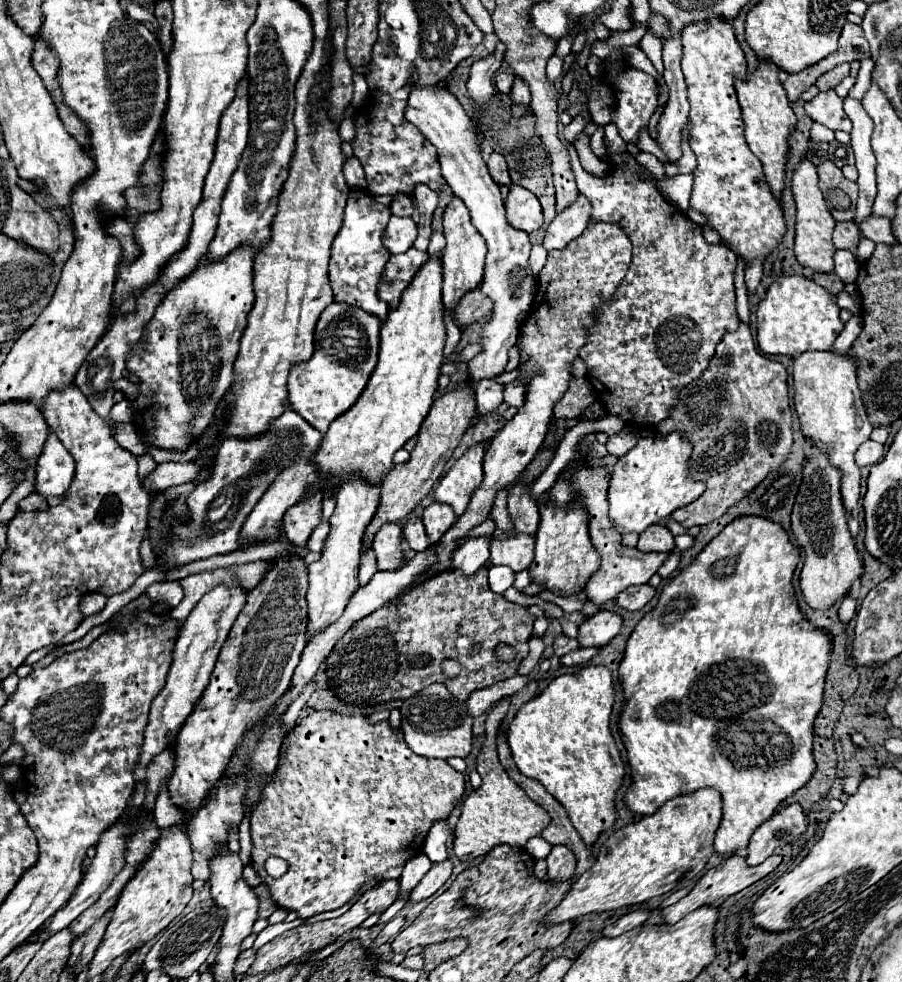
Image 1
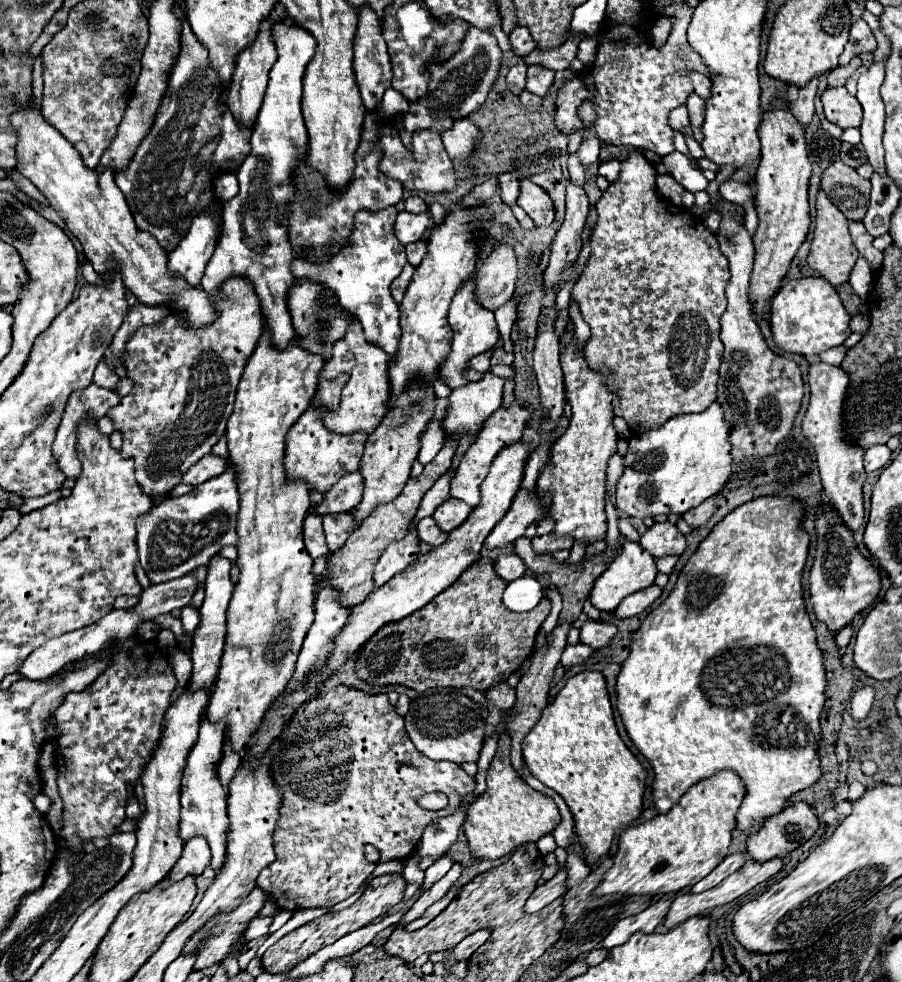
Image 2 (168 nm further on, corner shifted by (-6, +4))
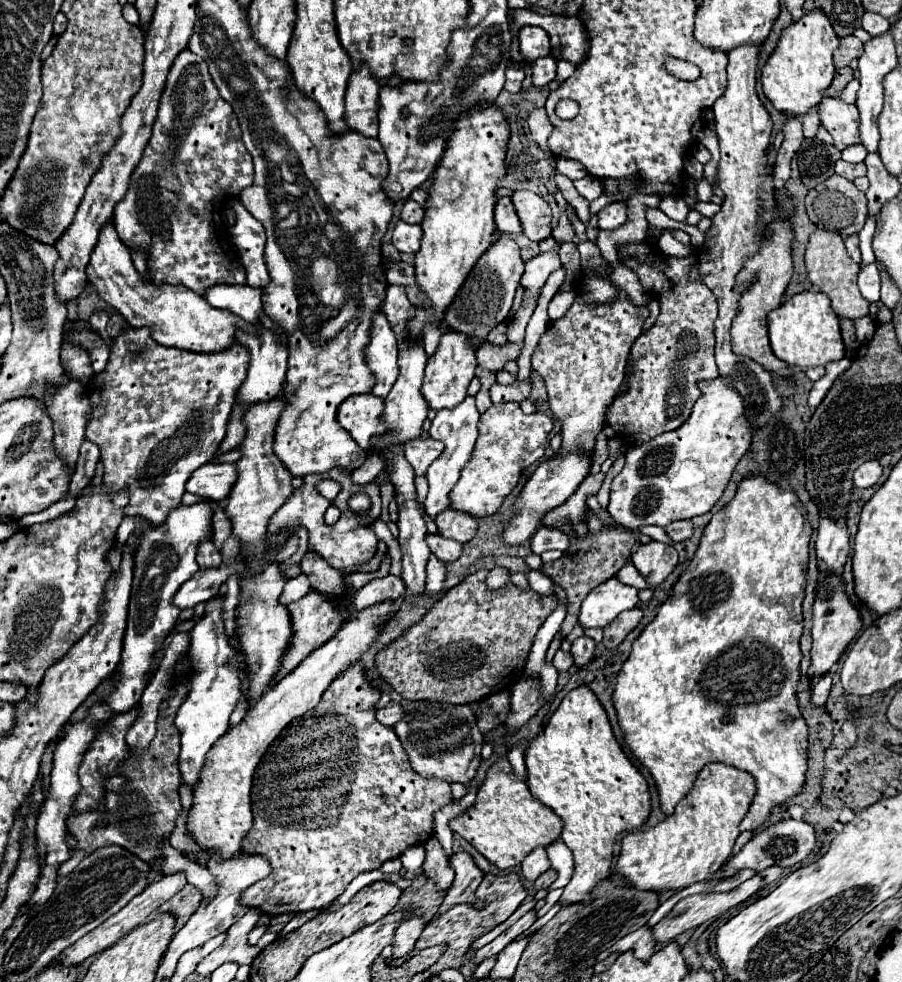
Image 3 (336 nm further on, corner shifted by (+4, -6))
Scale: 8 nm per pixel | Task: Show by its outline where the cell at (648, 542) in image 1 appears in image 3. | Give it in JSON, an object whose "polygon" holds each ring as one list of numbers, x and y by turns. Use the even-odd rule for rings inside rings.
{"polygon":[[651,540,649,544,641,544,637,552,631,556,633,566,645,576,651,590,657,590,663,580,675,570,679,558,677,550,671,544,661,544]]}

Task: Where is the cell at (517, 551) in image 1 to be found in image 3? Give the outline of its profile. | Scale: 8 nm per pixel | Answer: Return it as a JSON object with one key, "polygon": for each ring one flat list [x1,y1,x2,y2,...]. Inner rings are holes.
{"polygon":[[539,528,537,534,531,538,531,550,535,554,543,554,547,550,561,550,565,552,569,546,569,538,561,534,557,528]]}

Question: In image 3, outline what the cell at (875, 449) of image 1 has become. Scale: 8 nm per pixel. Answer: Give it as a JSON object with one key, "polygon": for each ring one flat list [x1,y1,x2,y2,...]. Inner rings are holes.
{"polygon":[[869,460,855,470,853,482,855,482,855,488,869,488,869,486,875,486,881,476,883,476,883,466,877,460]]}

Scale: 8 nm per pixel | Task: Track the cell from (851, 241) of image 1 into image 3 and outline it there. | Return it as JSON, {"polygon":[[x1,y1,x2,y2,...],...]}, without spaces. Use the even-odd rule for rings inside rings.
{"polygon":[[849,236,845,238,845,246,847,246,847,252,849,256,859,264,861,262,861,250,859,250,859,238,857,236]]}

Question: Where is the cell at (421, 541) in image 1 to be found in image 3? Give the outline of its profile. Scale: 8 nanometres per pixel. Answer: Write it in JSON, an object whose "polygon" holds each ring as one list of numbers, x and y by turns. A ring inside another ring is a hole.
{"polygon":[[427,534,427,542,429,542,431,552,437,558,441,558,443,562,455,562,461,556,461,550,463,550,463,544,461,542,443,538,439,534]]}

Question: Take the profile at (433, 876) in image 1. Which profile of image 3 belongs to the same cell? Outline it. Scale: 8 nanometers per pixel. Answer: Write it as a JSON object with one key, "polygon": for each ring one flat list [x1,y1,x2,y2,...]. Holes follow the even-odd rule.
{"polygon":[[413,914,413,918,407,918,399,928,397,928,397,934,395,934,395,942,393,942,393,958,403,958,407,956,417,940,419,940,419,934,421,930,425,928,425,922,419,914]]}

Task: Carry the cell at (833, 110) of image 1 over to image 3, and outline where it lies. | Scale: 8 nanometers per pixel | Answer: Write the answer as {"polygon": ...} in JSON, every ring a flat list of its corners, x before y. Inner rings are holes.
{"polygon":[[825,96,819,106,819,118,833,136,837,150,845,150,851,144,861,144,857,106,845,104,841,98]]}

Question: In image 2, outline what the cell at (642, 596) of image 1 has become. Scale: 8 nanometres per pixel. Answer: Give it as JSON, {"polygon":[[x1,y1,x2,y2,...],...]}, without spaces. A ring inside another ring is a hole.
{"polygon":[[651,584,649,588,643,588,639,592,633,592,629,594,615,610,615,614,619,618,631,618,631,616,637,616,639,612,643,612,647,606,651,606,657,598,661,596,661,588]]}

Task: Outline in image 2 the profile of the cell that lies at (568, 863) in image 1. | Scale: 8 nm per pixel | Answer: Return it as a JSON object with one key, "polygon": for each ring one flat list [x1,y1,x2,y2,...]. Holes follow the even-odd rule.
{"polygon":[[561,866,551,880,535,888,535,892,529,896,525,904,525,912,537,912,543,906,551,904,553,900,561,898,565,892,567,892,567,866]]}

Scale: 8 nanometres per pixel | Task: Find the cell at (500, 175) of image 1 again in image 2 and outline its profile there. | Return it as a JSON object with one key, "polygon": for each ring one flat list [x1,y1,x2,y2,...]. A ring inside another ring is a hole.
{"polygon":[[503,172,497,176,499,180,499,194,505,204,515,204,519,196,519,178,513,172]]}

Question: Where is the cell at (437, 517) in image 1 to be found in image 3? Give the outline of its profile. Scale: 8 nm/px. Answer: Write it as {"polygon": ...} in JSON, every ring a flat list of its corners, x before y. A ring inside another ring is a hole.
{"polygon":[[453,508,443,510,437,516,435,524,437,524,441,536,457,540,457,542,463,542,463,544,469,542,477,534,477,528,479,528,477,518,473,518,473,516,465,514,465,512,453,510]]}

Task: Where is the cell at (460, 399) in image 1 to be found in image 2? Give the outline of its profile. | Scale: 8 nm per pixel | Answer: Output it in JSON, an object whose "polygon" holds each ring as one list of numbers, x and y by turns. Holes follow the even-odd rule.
{"polygon":[[445,436,443,448,439,450,439,454,429,464,425,464,423,474,417,476,417,478,409,478,405,488,401,490,401,494,395,500,375,508,375,512,367,520,363,520,363,524,349,536,345,546,339,552,329,554,327,572,331,572,331,584,335,584,335,588,339,588,343,592,343,596,347,594,347,604,355,606,355,604,363,602,369,596,369,592,375,588,373,568,375,568,379,556,383,554,383,548,387,548,387,544,391,544,391,540,399,540,399,536,403,536,403,532,407,530,407,524,411,522,411,518,415,516,415,512,419,508,419,502,421,502,423,494,433,486,433,482,439,474,449,470,455,450,457,450,455,438]]}

